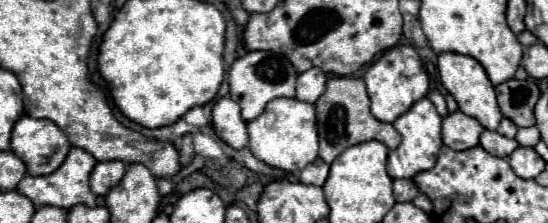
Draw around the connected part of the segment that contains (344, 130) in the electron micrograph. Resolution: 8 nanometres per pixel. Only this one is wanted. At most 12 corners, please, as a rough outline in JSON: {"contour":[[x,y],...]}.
{"contour":[[331,77],[315,101],[325,163],[401,135],[369,111],[363,79]]}

